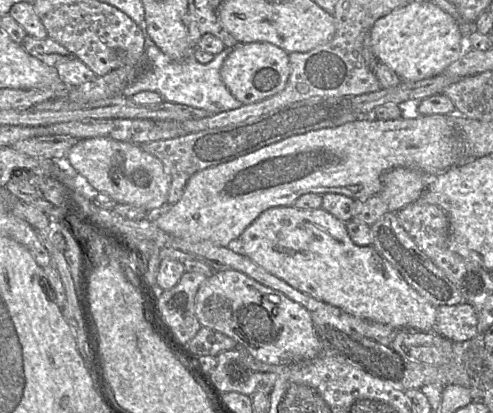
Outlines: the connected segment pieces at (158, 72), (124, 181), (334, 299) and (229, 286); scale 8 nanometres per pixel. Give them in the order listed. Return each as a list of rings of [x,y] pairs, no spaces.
[[[146,35],[146,56],[149,62],[148,71],[122,92],[123,97],[130,99],[142,91],[153,91],[161,95],[165,102],[183,104],[208,111],[210,114],[234,110],[243,104],[227,89],[220,77],[220,68],[224,59],[235,46],[227,46],[206,64],[199,63],[193,56],[181,62],[173,61],[165,55]]]
[[[106,137],[79,139],[65,159],[96,191],[109,195],[118,204],[131,204],[153,215],[167,201],[170,174],[158,158],[138,144]]]
[[[271,207],[263,211],[239,236],[240,253],[311,297],[338,307],[354,316],[397,329],[422,332],[434,330],[436,307],[419,295],[400,273],[372,246],[359,246],[350,239],[345,223],[322,207],[299,209]]]
[[[236,270],[213,272],[195,296],[195,313],[201,326],[229,336],[261,362],[301,364],[323,351],[309,312],[284,294]]]

